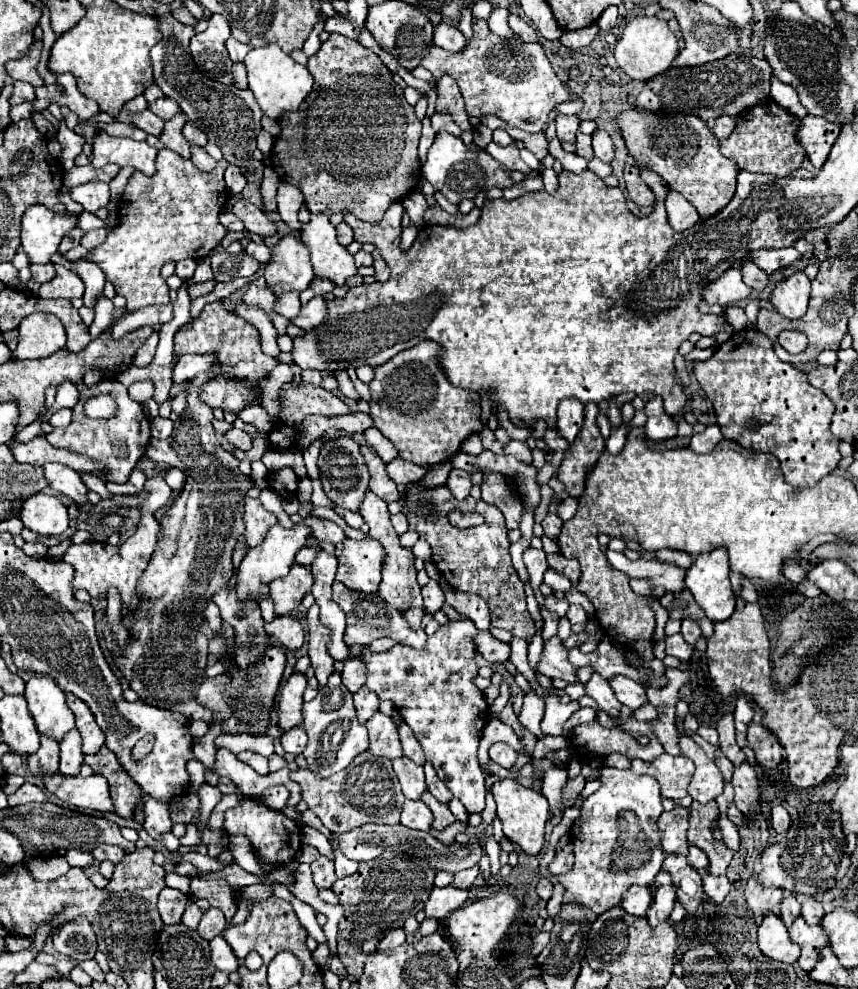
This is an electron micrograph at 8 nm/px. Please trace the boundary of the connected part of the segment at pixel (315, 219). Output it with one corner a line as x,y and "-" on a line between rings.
313,214
311,220
301,226
301,240
311,252
311,264
317,278
343,286
349,276
357,274
353,256
337,242
335,226
325,214

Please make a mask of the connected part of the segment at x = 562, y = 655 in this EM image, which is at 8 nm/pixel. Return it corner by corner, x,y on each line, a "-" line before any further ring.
551,636
543,644
541,660
537,662
537,672
547,678
561,678
565,682
577,682
577,668
567,662
567,648
561,644
559,636

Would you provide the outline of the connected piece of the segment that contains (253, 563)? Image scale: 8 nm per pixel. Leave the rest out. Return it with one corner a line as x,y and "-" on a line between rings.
305,522
293,524
293,528
283,528
281,524
271,526
269,532
265,534
263,542
259,546
255,546
255,548
249,548
249,552
245,554
245,558
243,558
241,566
239,566
237,596
241,600
247,598
247,596
257,600
257,594
269,594
269,582
289,574
289,568
295,562
295,554
305,546
309,536
311,536
311,526
307,526

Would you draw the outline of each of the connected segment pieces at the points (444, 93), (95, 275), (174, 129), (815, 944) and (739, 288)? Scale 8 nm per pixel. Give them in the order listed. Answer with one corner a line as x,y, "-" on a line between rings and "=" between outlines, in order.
441,76
437,82
437,112
447,112
453,116
453,122
461,130
471,130
469,116
463,106
463,96
459,92
459,86
451,76
=
75,260
77,264
77,274
81,276
81,280
85,282
85,294
83,294
83,302
85,306
93,308
97,304
97,300
103,296
103,286
105,286
105,274
101,272
101,268
95,262
89,260
=
183,112
177,114
177,116
173,116
171,120
167,120
165,130
163,130
163,134
159,136
159,140
161,140
169,150
177,152
181,158
189,158
189,156
191,156
191,152
189,152
189,142
187,142
187,140
183,138
183,134
181,134
181,128
185,126
185,122
187,122
187,118
185,118
=
801,916
789,926
789,938
791,942
801,946
801,956
799,956
799,966
809,972
813,970
819,952
823,946
827,946
827,934
823,932
823,928
817,926
809,926
=
729,268
725,274
721,274
713,284
709,284
703,290
703,300
707,304
721,304
721,306
739,304
749,296
751,288
745,286
745,282
741,280
739,268

